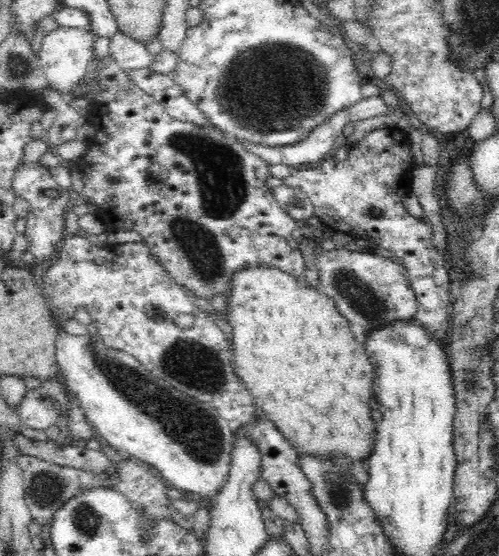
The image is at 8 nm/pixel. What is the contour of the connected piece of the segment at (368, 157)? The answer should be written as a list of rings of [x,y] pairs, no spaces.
[[[386,127],[368,133],[350,148],[346,159],[338,161],[329,156],[302,169],[290,167],[290,175],[282,180],[287,186],[302,190],[314,204],[314,215],[334,232],[347,233],[361,243],[376,241],[378,247],[402,259],[408,283],[418,300],[415,320],[445,345],[451,328],[448,265],[433,246],[431,223],[408,214],[401,200],[410,193],[414,167],[407,135],[397,127]]]

